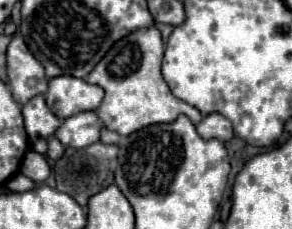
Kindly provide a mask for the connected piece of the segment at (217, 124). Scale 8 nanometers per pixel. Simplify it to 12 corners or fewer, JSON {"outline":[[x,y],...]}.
{"outline":[[209,113],[197,123],[203,139],[229,141],[231,121]]}

